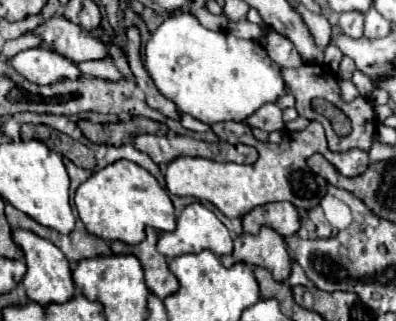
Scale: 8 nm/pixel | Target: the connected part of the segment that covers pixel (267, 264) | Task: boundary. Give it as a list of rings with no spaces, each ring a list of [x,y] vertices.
[[[262,227],[256,235],[238,235],[234,239],[234,253],[222,256],[221,263],[230,268],[235,263],[234,259],[268,269],[276,281],[286,281],[290,275],[290,255],[284,247],[284,239],[270,227]]]

